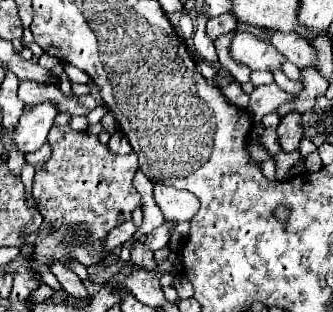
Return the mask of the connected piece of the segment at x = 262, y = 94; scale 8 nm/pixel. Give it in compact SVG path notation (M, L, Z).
M274 82L266 84L266 86L258 86L252 94L250 94L250 104L248 104L248 112L252 114L254 122L260 122L266 114L270 114L272 110L276 110L278 106L294 100L294 94L288 94L284 90L280 90Z

